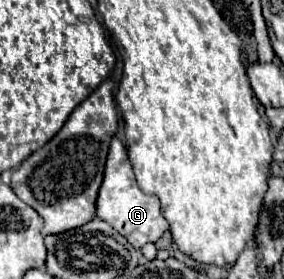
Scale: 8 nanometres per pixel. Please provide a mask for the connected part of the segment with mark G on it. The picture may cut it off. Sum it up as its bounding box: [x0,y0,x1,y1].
[95,136,169,250]

